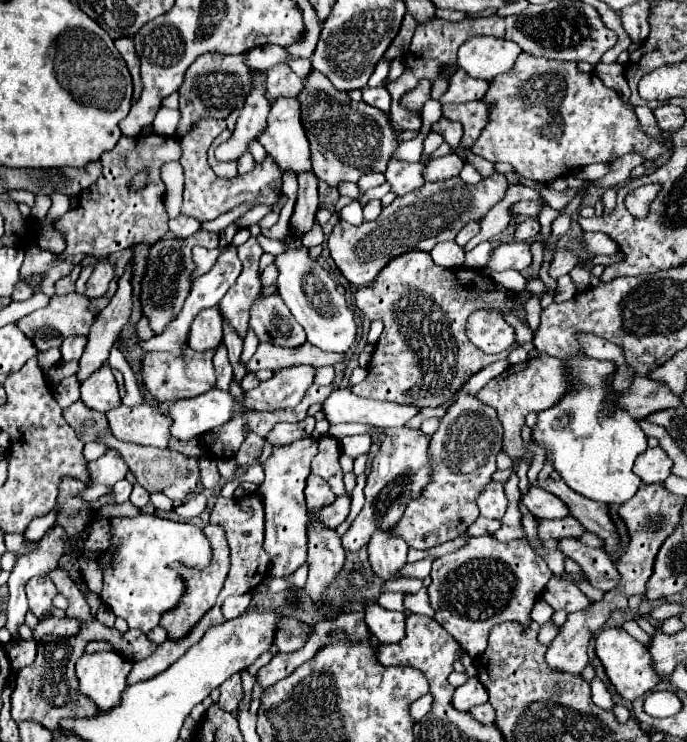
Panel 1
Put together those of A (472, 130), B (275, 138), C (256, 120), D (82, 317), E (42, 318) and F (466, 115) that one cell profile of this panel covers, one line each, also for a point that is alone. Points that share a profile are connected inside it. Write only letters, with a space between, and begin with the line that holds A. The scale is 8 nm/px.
A F
B
C
D E

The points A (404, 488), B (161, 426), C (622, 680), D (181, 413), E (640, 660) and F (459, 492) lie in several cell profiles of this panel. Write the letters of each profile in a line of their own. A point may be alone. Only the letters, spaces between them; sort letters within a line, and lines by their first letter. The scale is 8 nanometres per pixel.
A
B
C E
D
F

